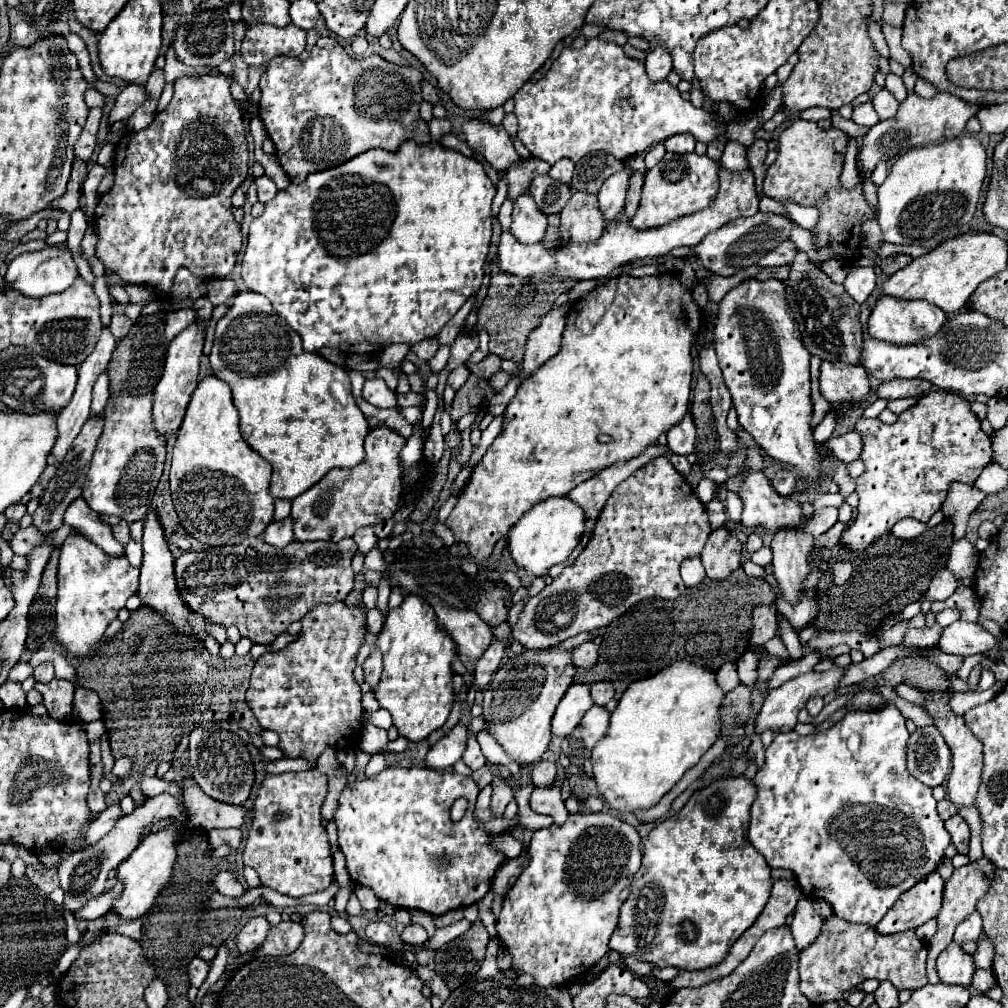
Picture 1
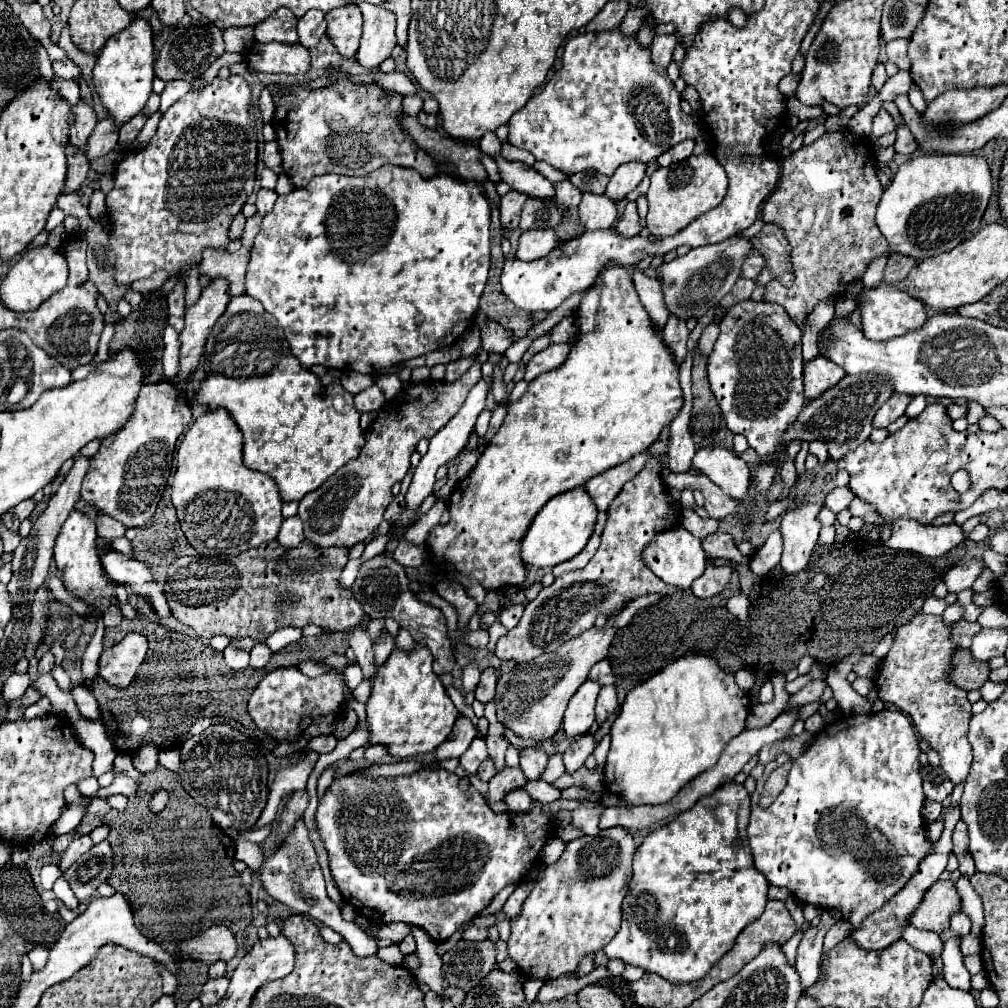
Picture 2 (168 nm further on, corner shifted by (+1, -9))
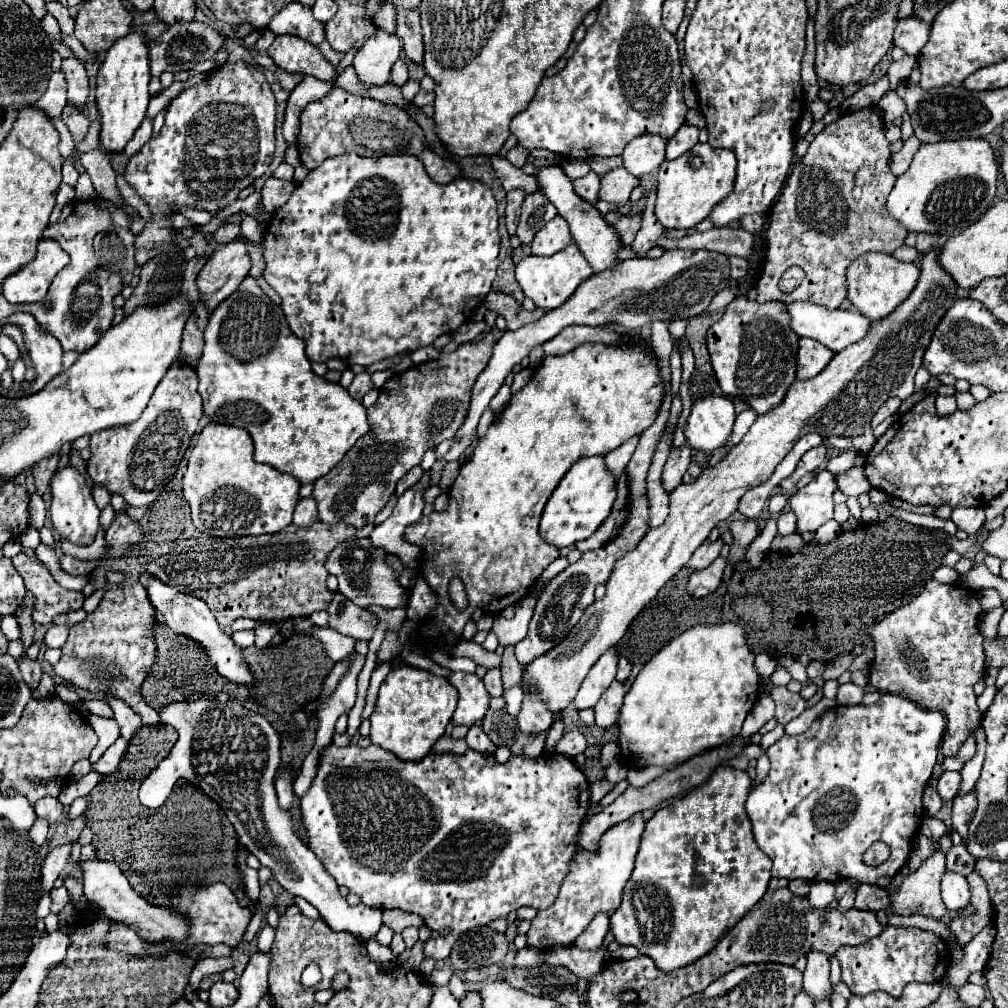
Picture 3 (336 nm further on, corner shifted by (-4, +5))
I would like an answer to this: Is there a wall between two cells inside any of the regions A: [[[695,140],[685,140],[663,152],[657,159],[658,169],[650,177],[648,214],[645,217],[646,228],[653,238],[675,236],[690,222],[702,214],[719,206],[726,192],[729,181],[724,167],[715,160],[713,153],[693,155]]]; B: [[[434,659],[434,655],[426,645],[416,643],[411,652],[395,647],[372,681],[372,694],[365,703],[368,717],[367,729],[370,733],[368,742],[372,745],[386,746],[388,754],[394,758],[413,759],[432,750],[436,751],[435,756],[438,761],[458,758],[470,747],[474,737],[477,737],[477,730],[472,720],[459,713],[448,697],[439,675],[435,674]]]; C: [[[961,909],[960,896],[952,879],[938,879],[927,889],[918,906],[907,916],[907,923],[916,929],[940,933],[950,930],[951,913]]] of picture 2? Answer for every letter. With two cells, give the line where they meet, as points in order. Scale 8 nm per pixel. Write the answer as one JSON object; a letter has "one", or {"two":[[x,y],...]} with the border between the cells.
{"A":{"two":[[692,155],[690,154],[684,159],[665,167],[658,167]]},"B":{"two":[[459,713],[451,730],[435,749]]},"C":"one"}

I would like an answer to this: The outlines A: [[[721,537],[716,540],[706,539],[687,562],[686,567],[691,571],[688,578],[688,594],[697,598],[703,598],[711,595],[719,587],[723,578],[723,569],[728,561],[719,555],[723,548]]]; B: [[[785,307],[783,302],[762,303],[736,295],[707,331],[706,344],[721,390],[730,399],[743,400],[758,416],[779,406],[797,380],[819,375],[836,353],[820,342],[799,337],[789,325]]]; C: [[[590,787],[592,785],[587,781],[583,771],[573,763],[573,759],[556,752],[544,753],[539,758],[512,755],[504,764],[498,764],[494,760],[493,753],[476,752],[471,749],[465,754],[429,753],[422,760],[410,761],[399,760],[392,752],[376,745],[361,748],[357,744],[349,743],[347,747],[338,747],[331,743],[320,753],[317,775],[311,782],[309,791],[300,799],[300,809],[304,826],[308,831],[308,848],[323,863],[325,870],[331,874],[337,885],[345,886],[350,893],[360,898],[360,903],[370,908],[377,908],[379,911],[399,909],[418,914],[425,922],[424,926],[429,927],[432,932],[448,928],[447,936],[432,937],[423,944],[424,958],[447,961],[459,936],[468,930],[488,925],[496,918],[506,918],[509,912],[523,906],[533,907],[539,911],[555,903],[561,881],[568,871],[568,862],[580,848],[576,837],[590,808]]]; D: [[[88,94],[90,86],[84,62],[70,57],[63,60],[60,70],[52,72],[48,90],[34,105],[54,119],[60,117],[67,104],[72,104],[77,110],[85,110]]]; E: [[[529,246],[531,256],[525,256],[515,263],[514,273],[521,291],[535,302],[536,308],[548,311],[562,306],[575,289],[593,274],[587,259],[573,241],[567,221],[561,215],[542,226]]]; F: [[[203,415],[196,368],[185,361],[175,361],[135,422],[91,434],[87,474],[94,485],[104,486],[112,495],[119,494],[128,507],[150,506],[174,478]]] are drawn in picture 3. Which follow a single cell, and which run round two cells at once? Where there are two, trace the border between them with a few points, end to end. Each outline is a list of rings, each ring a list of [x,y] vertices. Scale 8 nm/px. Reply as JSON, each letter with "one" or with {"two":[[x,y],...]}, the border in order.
{"A":{"two":[[719,556],[701,569],[691,572]]},"B":{"two":[[800,337],[796,354],[795,372],[797,379]]},"C":"one","D":{"two":[[61,69],[66,81],[66,98],[68,103]]},"E":{"two":[[572,241],[550,255],[531,254]]},"F":"one"}

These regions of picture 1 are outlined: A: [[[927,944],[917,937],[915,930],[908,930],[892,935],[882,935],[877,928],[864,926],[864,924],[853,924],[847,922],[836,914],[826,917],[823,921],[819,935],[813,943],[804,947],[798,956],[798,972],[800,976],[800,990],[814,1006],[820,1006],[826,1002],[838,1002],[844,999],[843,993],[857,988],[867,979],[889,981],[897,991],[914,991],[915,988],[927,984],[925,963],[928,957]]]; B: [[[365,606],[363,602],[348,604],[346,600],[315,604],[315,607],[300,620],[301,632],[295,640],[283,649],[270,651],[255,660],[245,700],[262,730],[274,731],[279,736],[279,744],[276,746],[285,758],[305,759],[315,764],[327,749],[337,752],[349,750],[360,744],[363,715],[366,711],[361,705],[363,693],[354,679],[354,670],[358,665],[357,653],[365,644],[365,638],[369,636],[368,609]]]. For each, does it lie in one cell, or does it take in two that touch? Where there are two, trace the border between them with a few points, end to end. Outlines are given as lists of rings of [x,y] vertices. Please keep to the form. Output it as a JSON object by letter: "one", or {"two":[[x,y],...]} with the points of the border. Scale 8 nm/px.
{"A":"one","B":"one"}

